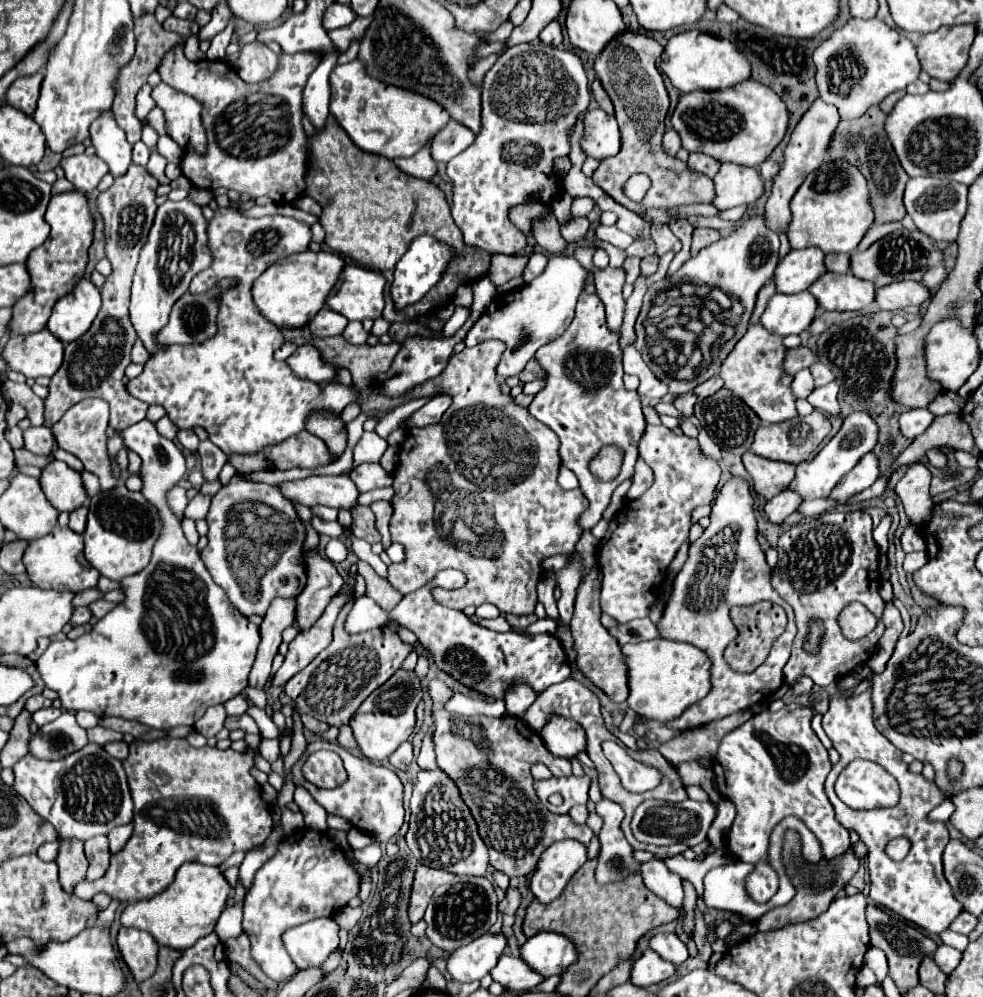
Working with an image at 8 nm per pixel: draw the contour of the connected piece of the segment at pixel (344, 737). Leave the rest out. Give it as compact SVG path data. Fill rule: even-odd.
M342 726L340 728L340 736L338 736L338 744L344 746L346 750L358 750L358 742L352 734L352 728L350 726Z

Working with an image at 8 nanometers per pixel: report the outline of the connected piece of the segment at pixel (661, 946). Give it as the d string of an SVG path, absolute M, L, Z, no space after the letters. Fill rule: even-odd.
M654 934L650 938L650 948L664 960L672 964L682 964L688 958L686 944L678 940L676 934Z

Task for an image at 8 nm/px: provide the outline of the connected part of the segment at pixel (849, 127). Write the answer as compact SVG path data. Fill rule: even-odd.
M870 106L862 118L854 120L840 120L828 152L826 152L826 162L836 162L836 160L848 160L852 166L856 166L862 176L868 180L868 190L870 190L870 206L874 210L874 224L886 224L886 222L900 222L906 216L904 204L902 204L902 194L904 186L908 182L908 174L902 170L890 140L884 132L884 118L886 114L878 106Z

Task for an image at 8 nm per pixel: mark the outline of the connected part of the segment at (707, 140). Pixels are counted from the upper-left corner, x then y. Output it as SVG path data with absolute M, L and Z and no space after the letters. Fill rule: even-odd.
M748 78L726 90L680 94L670 122L682 138L682 148L688 152L702 152L718 162L760 166L782 140L788 128L788 112L778 94Z

